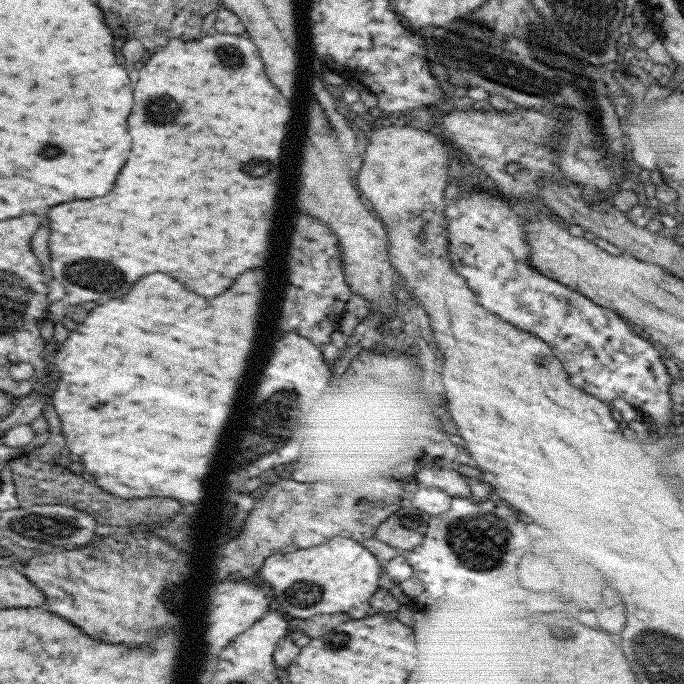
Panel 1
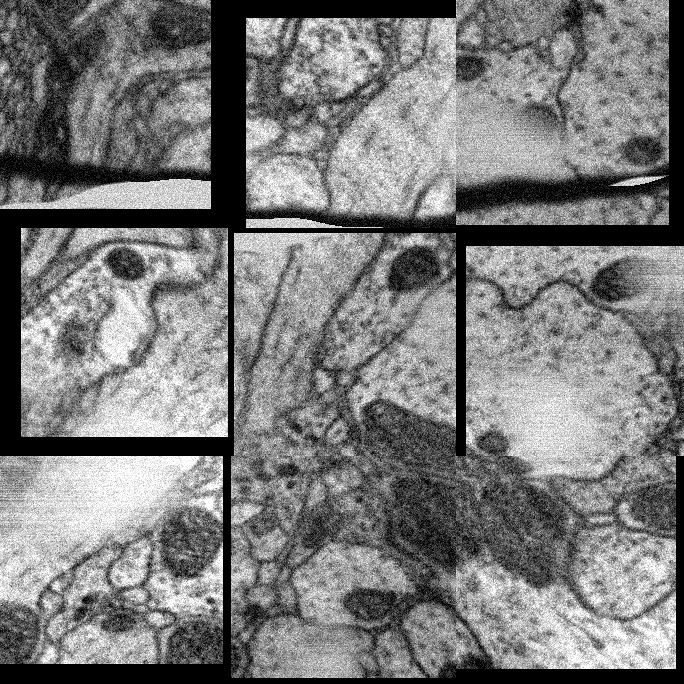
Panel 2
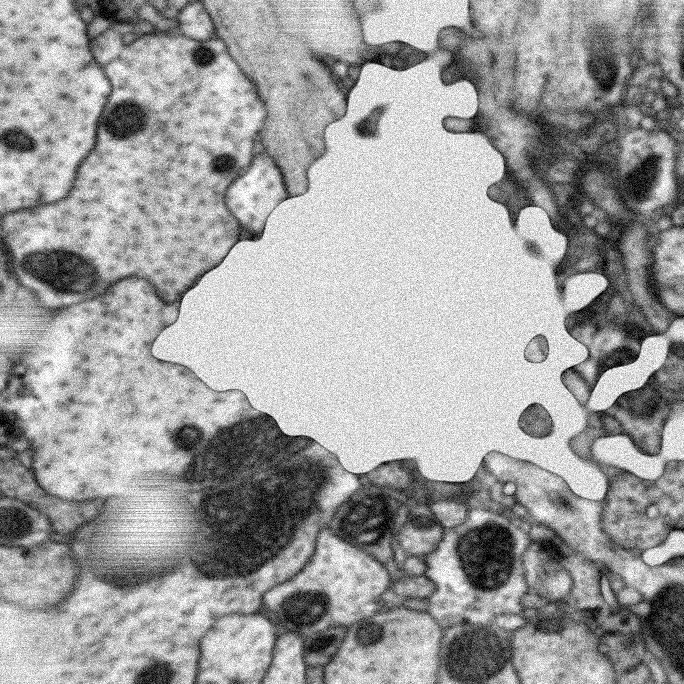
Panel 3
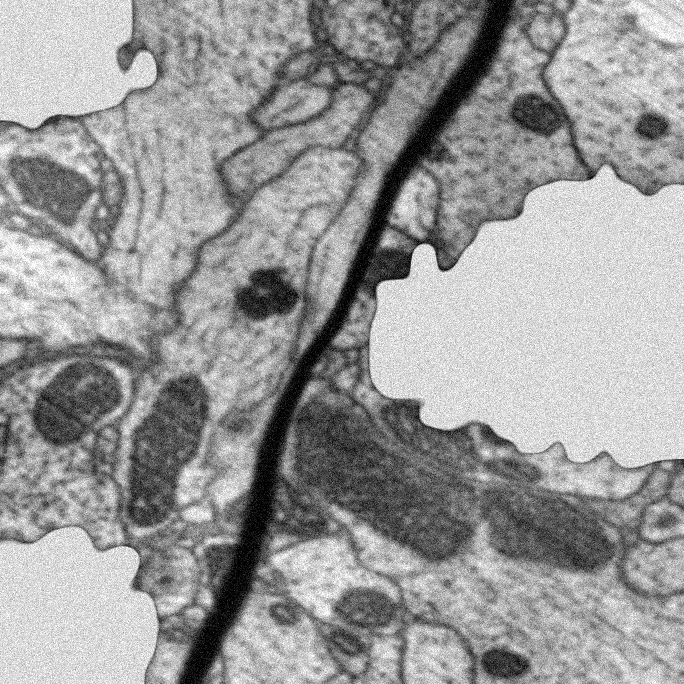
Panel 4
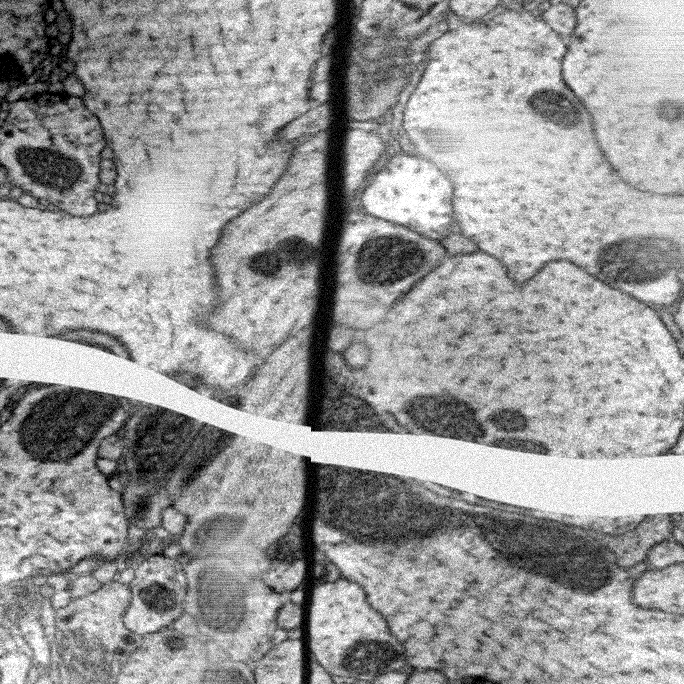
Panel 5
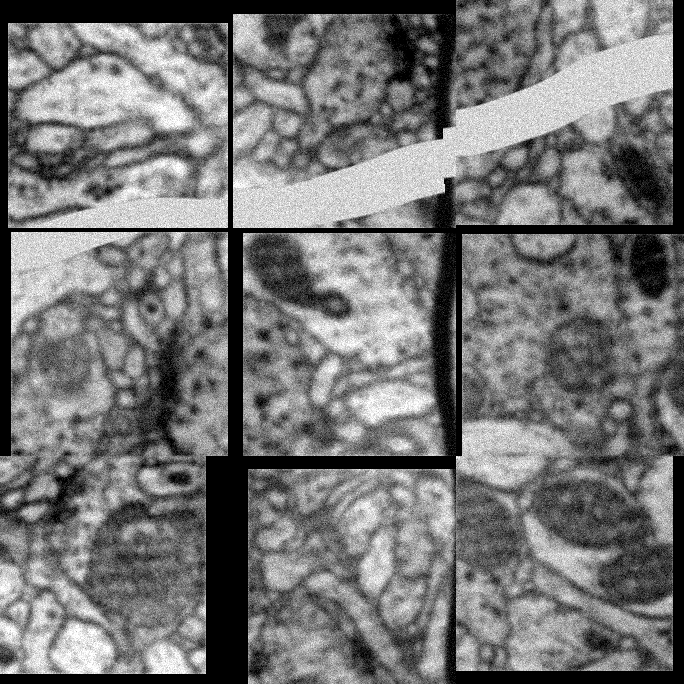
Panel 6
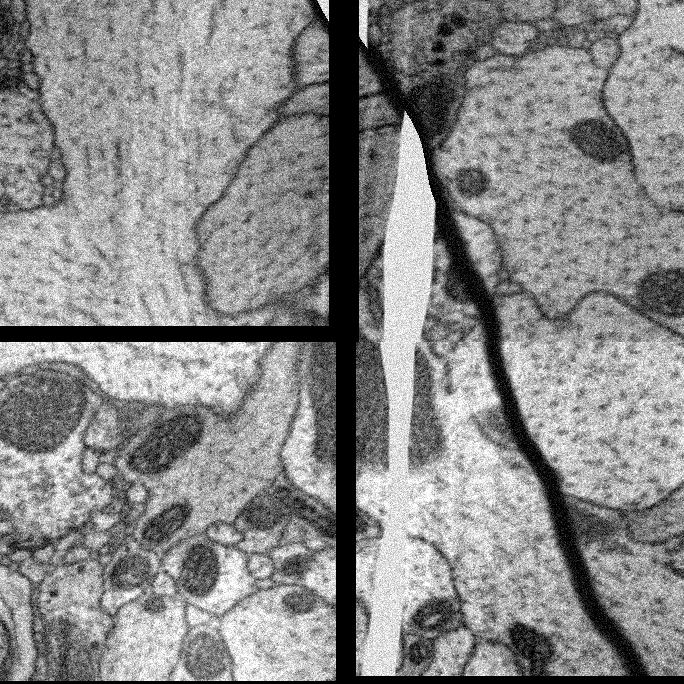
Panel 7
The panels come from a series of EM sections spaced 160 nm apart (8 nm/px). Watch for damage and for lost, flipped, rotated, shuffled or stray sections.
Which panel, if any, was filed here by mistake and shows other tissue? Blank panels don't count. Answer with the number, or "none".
6

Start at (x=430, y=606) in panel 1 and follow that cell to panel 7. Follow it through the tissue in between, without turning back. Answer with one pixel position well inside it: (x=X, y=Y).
(x=209, y=576)

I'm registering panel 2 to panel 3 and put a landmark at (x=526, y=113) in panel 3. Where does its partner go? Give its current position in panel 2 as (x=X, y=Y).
(x=136, y=84)

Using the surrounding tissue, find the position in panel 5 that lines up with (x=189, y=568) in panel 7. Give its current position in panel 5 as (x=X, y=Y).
(x=222, y=607)

